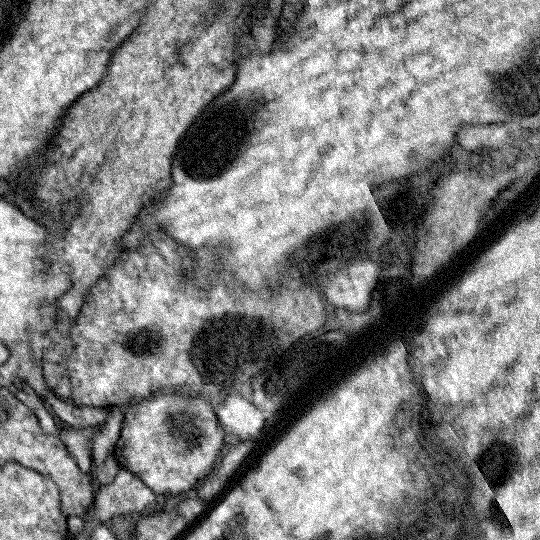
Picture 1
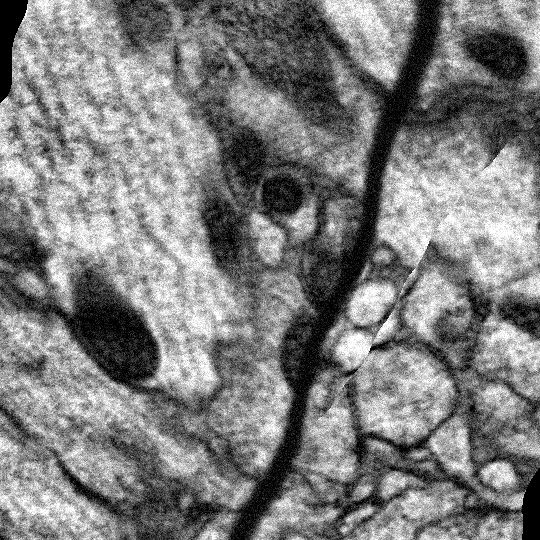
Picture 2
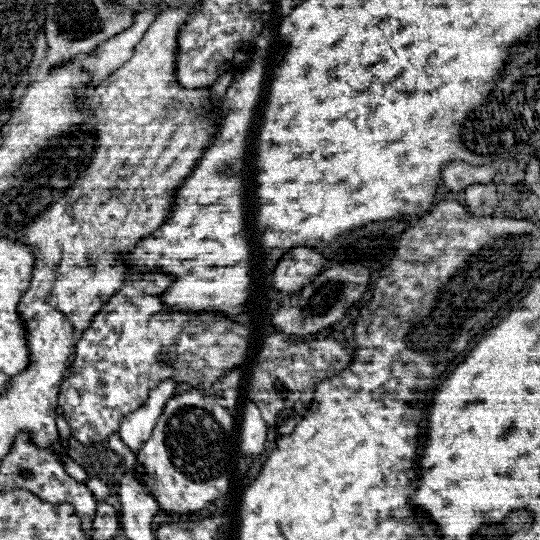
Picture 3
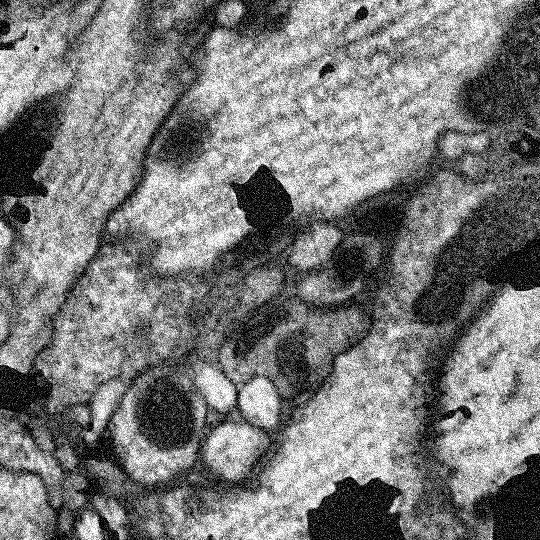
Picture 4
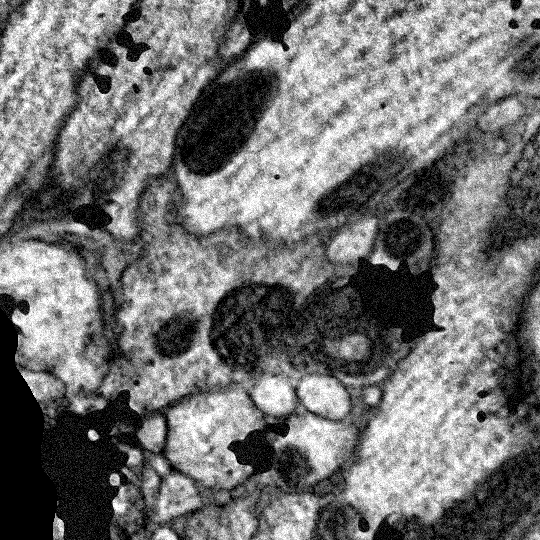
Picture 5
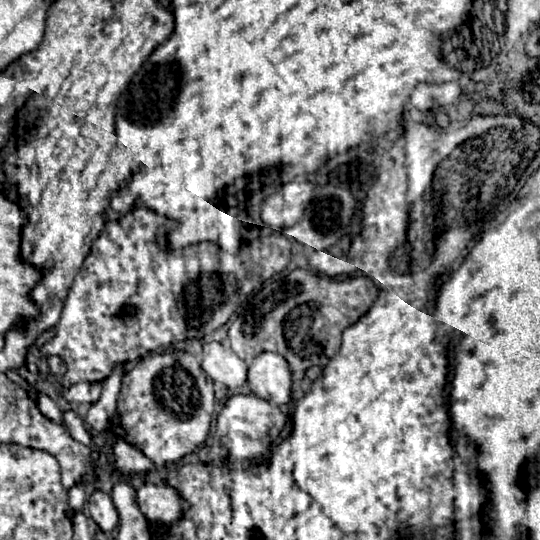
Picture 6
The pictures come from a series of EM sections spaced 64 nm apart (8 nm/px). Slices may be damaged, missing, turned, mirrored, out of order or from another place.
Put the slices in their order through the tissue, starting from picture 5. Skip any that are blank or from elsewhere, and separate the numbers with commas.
5, 2, 1, 6, 4, 3

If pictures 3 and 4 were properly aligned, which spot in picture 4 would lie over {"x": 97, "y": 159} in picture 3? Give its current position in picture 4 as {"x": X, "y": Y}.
{"x": 63, "y": 131}

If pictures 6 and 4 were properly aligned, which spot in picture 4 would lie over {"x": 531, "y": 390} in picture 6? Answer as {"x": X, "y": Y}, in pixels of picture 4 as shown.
{"x": 522, "y": 422}

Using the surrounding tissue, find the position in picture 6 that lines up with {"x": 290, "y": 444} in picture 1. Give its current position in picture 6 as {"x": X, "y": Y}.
{"x": 322, "y": 433}

